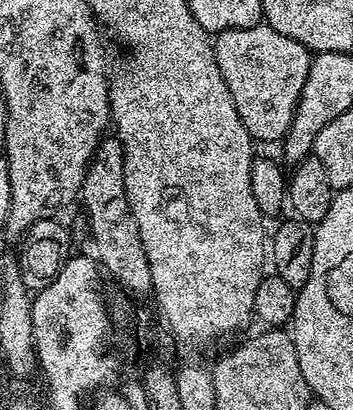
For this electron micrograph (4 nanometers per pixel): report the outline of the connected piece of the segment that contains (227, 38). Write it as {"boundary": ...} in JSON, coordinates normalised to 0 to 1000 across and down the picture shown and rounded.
{"boundary":[[[754,59],[623,73],[603,100],[615,166],[626,166],[637,205],[649,205],[649,234],[660,234],[683,302],[694,302],[725,349],[788,349],[824,310],[853,215],[864,215],[875,185],[884,124],[867,122],[841,98],[819,98],[819,88],[796,88],[796,78]]]}

